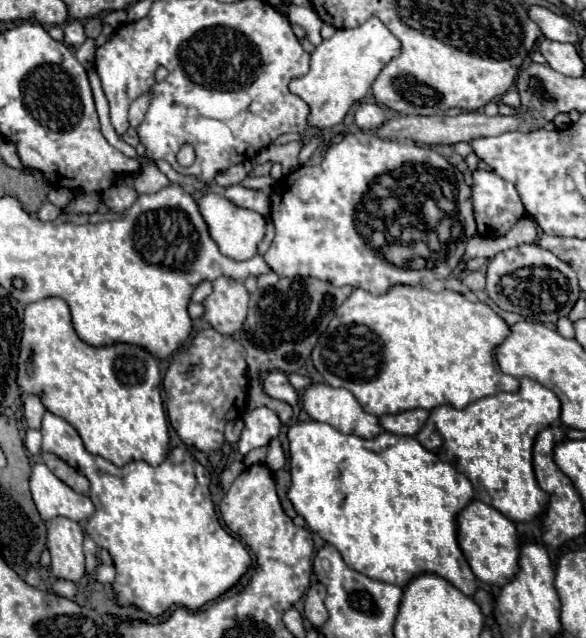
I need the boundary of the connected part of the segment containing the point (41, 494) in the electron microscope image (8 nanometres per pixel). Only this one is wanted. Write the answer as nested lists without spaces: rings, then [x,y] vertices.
[[[36,463],[32,467],[30,493],[44,521],[50,521],[54,517],[84,521],[94,513],[90,497],[72,491],[44,463]]]

